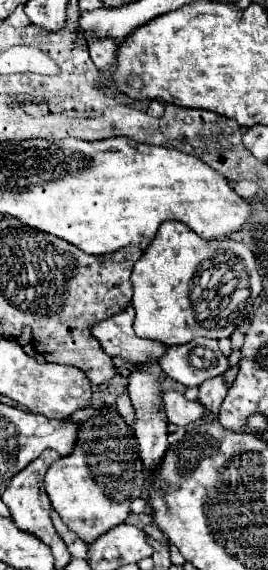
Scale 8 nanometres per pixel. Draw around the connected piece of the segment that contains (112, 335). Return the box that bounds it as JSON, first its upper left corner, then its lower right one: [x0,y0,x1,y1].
[91,304,167,366]

